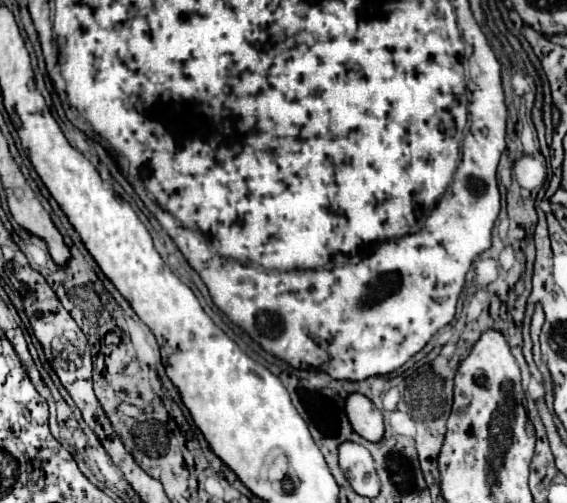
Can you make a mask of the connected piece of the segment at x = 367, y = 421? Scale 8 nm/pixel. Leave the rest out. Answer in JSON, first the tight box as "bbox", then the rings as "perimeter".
{"bbox":[346,393,384,443],"perimeter":[[[352,393],[346,399],[346,413],[354,431],[366,441],[378,443],[384,437],[384,419],[382,413],[370,403],[368,397]]]}

